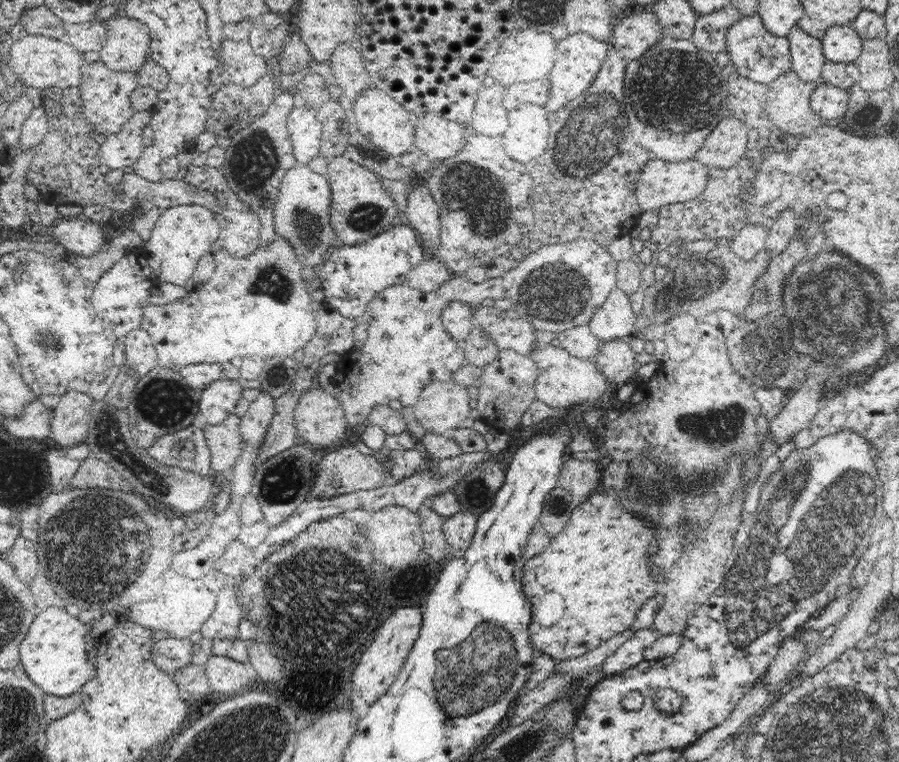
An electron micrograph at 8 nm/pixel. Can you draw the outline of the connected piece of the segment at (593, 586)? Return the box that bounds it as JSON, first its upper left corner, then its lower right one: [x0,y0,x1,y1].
[522,488,658,661]

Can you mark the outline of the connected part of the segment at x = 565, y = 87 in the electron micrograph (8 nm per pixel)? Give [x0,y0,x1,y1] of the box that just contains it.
[546,32,606,106]

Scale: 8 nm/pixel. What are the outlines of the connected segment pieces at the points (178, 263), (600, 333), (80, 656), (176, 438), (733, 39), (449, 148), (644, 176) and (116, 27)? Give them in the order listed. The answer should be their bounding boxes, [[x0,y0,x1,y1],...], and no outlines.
[[141,205,220,287],[588,288,639,342],[19,610,97,697],[146,422,214,475],[726,14,793,85],[412,113,462,168],[635,160,708,212],[96,15,151,73]]

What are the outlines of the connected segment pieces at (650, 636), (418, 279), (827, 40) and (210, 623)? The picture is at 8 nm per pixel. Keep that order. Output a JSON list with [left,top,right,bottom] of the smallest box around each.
[[600,628,660,676],[406,258,452,293],[821,25,863,63],[201,598,244,640]]

